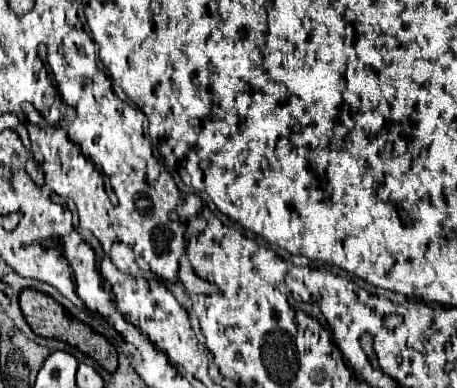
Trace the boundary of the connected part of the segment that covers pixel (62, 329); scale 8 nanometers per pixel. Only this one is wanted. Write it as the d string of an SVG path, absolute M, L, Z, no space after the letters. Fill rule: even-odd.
M23 290L21 296L19 296L19 304L21 304L21 312L27 320L27 324L31 326L31 330L37 334L37 336L45 336L45 338L57 338L57 340L63 340L75 348L79 348L83 354L87 354L89 358L93 358L101 368L105 368L107 372L115 372L117 370L117 352L115 348L107 342L105 336L93 332L87 324L79 322L77 318L73 318L61 304L57 304L51 296L39 292L39 290Z

